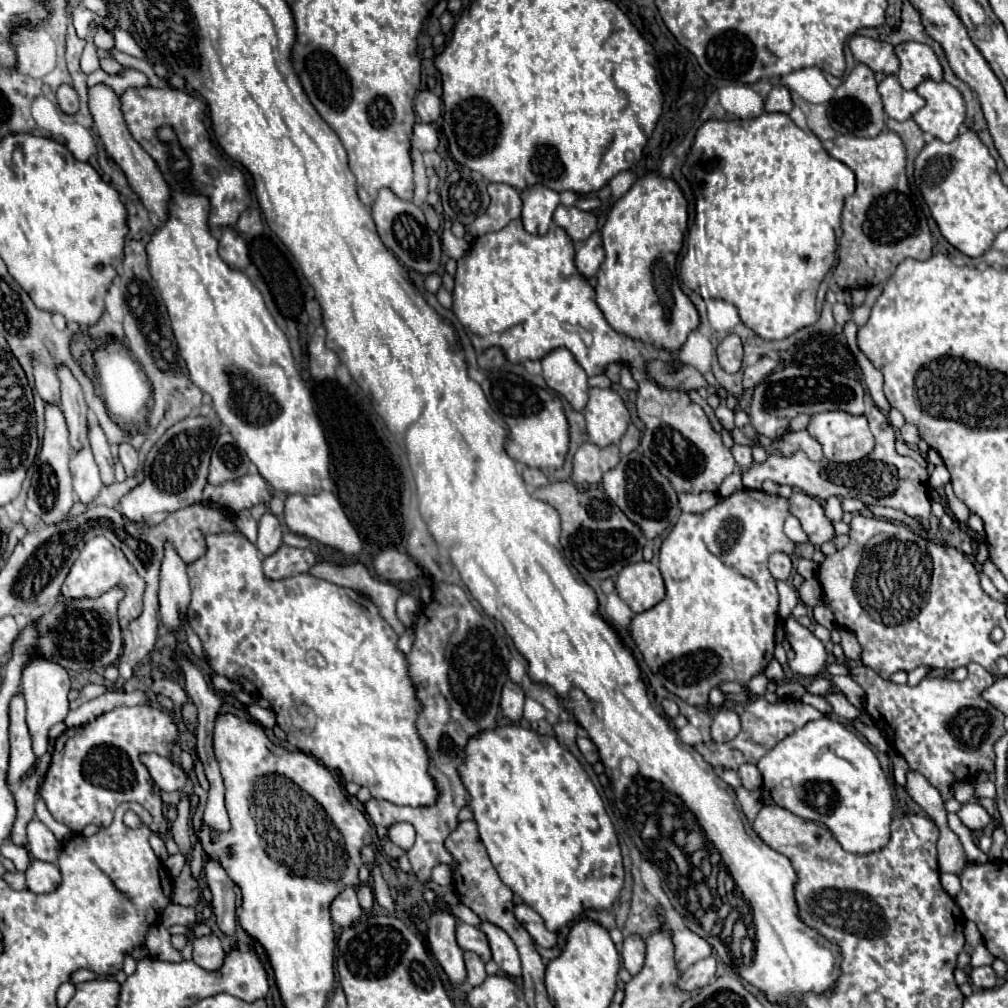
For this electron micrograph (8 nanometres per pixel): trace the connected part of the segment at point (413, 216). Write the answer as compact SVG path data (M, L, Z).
M380 189L378 199L372 205L372 217L374 217L374 223L378 227L378 235L380 235L382 243L406 267L410 267L410 269L414 269L422 275L430 275L430 273L436 273L440 269L440 261L442 261L440 235L436 235L428 227L428 223L424 219L424 213L412 201L402 201L390 189Z

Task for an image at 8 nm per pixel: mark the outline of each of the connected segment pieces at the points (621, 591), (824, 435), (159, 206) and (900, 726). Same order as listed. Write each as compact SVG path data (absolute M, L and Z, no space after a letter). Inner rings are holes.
M648 561L626 565L616 579L616 591L634 613L652 609L666 595L660 569Z
M844 411L818 413L812 415L808 433L834 463L860 461L874 449L874 437L864 415L854 417Z
M94 85L94 87L90 87L88 89L88 97L90 97L90 101L88 101L90 103L90 113L94 117L94 125L98 129L98 135L100 135L100 141L102 141L106 153L126 173L128 183L138 193L138 197L142 199L144 207L148 211L156 213L158 221L164 223L168 219L168 203L170 203L170 197L172 197L172 187L168 185L168 179L156 167L154 159L128 133L128 127L124 125L124 117L122 117L122 109L120 109L120 97L108 85Z
M970 663L964 681L936 677L922 679L916 687L886 681L864 665L854 667L852 677L866 691L866 711L876 721L878 729L894 741L894 747L908 761L910 769L920 771L940 789L944 801L952 797L952 783L974 781L982 769L988 773L994 771L994 743L1006 731L1002 727L1004 715L980 695L994 681L984 667Z

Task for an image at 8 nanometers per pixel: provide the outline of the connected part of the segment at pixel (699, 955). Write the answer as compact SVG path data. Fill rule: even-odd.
M690 929L674 931L672 943L674 943L674 949L676 949L674 959L676 959L676 965L678 965L678 971L686 971L696 961L712 955L712 947L708 945L708 941L704 941L702 937L692 933Z

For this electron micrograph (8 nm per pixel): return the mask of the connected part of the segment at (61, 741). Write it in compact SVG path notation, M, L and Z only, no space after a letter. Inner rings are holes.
M150 705L114 707L112 711L96 717L92 723L66 729L54 743L52 763L42 785L42 797L48 811L56 817L56 821L64 823L74 833L80 833L90 823L108 827L120 803L138 801L154 817L149 828L158 835L166 835L168 821L162 815L160 787L154 785L146 765L140 761L140 755L158 753L160 757L170 759L176 739L178 727L172 721L172 715Z

